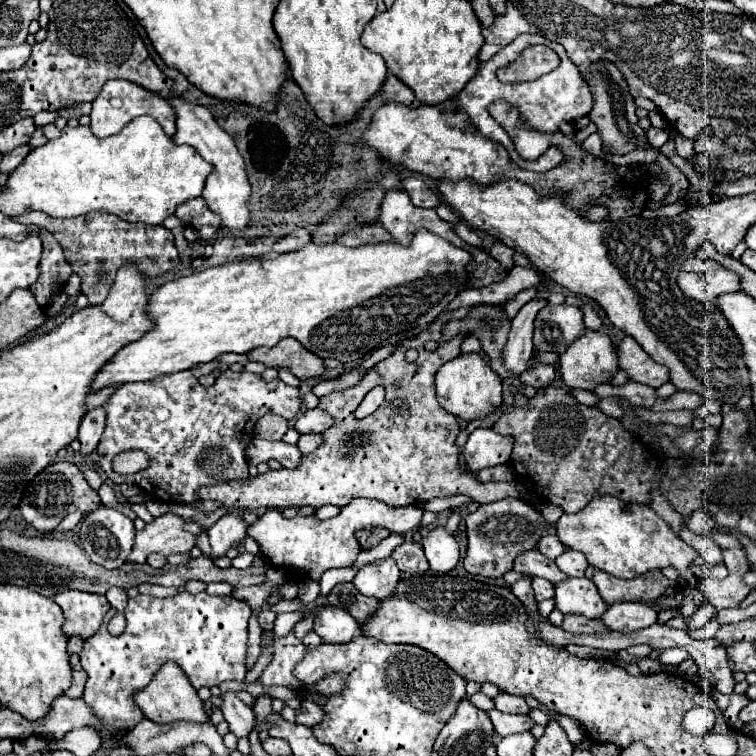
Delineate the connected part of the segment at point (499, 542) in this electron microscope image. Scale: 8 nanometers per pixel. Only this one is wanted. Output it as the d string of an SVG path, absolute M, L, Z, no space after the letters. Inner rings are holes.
M503 498L491 504L481 504L473 514L465 518L465 522L469 544L463 566L469 574L485 578L503 578L509 570L513 570L515 558L521 552L537 548L539 540L547 532L545 526L549 524L541 512L519 498Z

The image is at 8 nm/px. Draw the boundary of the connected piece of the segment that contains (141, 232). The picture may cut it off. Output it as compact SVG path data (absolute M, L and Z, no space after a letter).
M27 212L13 220L19 220L21 224L27 226L33 224L55 236L55 240L61 244L65 252L65 260L81 278L81 294L89 298L89 306L105 302L109 288L115 280L115 274L123 264L135 264L143 276L155 278L165 272L171 272L179 262L171 230L141 222L129 224L109 212L89 212L77 218L51 218L43 212Z

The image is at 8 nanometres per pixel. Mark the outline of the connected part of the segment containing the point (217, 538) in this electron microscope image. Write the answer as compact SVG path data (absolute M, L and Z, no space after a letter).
M229 512L223 514L209 530L209 540L211 540L211 554L209 558L219 558L223 556L229 548L233 548L237 542L243 542L247 536L249 524L243 520L241 514Z

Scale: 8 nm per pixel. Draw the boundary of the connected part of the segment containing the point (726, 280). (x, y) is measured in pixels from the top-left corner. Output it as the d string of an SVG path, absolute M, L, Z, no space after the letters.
M709 270L707 274L693 274L693 272L681 272L679 274L679 288L699 300L715 304L715 300L721 294L739 292L741 290L741 278L739 274L731 270Z

